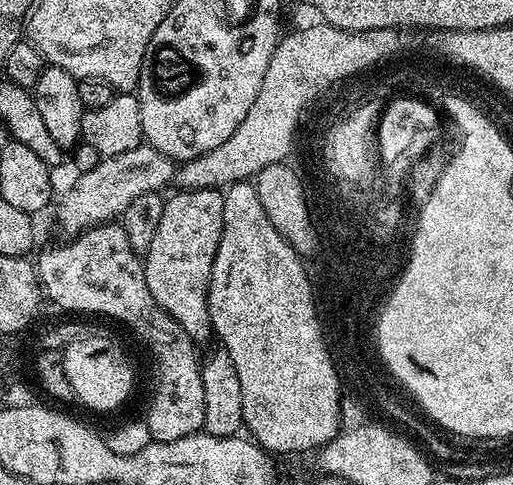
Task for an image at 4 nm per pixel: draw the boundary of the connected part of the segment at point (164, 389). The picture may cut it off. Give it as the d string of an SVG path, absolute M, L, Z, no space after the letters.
M106 223L84 229L82 233L72 236L68 245L59 245L56 249L47 249L37 260L37 272L42 292L55 305L68 309L71 313L100 313L103 317L112 317L123 325L128 325L145 344L151 348L155 361L159 364L159 386L155 389L155 398L147 409L145 420L147 430L156 441L185 439L203 429L205 419L205 387L201 384L200 354L195 354L196 342L184 331L177 319L169 315L153 299L149 283L145 283L145 271L140 254L129 247L129 237L122 224Z

